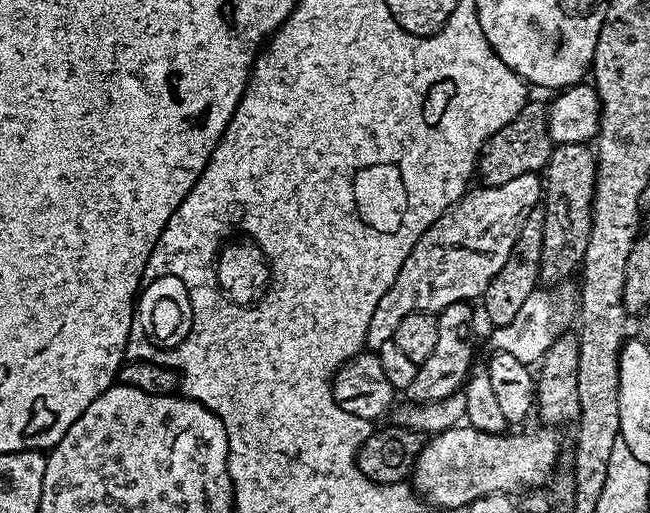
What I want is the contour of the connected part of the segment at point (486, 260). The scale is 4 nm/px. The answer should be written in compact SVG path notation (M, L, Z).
M535 172L518 174L511 182L502 182L502 186L476 186L465 192L459 202L443 212L438 222L425 230L406 262L402 262L398 278L394 278L390 290L382 294L378 306L374 306L374 314L370 314L365 345L379 350L389 343L406 314L439 314L451 304L479 301L494 274L506 266L506 258L510 258L510 250L518 242L524 219L537 211L541 200L542 180Z

